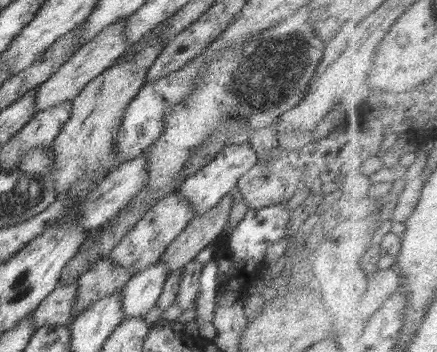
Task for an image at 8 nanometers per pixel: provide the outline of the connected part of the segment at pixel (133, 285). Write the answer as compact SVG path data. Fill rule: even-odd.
M162 261L132 275L121 291L124 313L122 320L128 317L144 317L149 309L153 309L163 291L166 279L166 265Z

